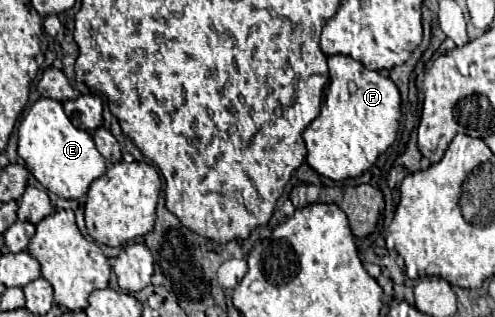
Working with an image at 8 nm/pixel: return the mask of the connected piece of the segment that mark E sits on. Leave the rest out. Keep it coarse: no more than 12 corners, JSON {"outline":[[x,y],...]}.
{"outline":[[39,98],[19,124],[19,156],[61,198],[107,172],[91,134]]}

